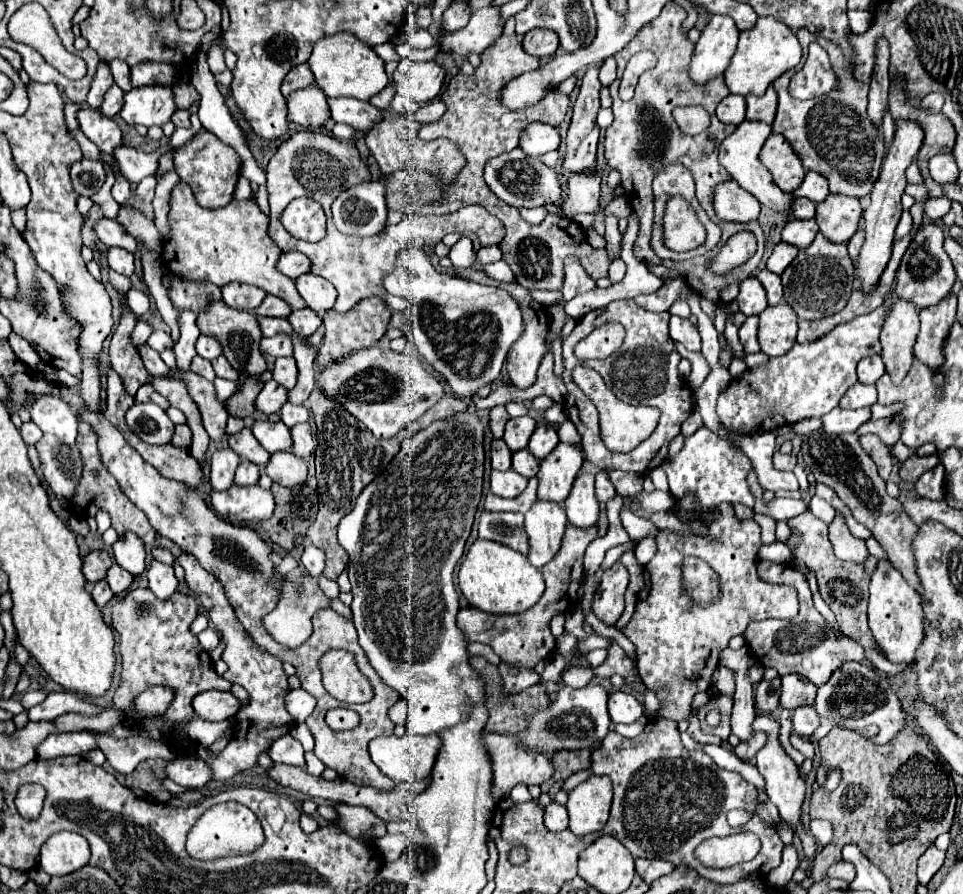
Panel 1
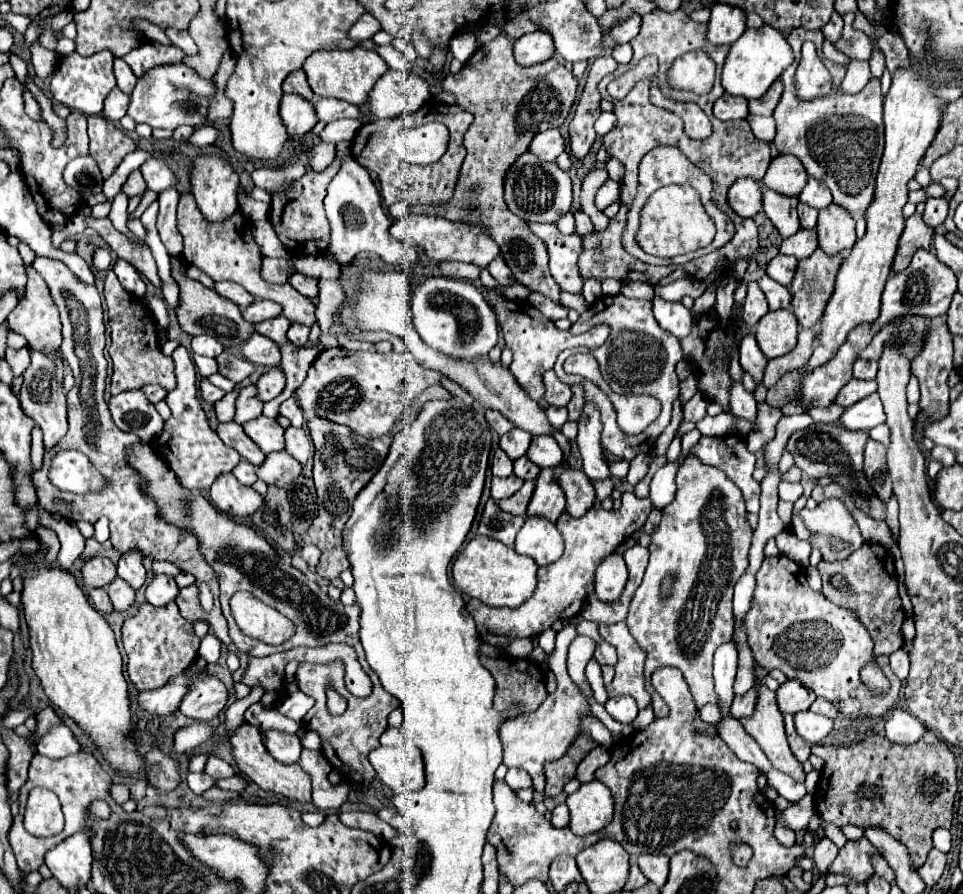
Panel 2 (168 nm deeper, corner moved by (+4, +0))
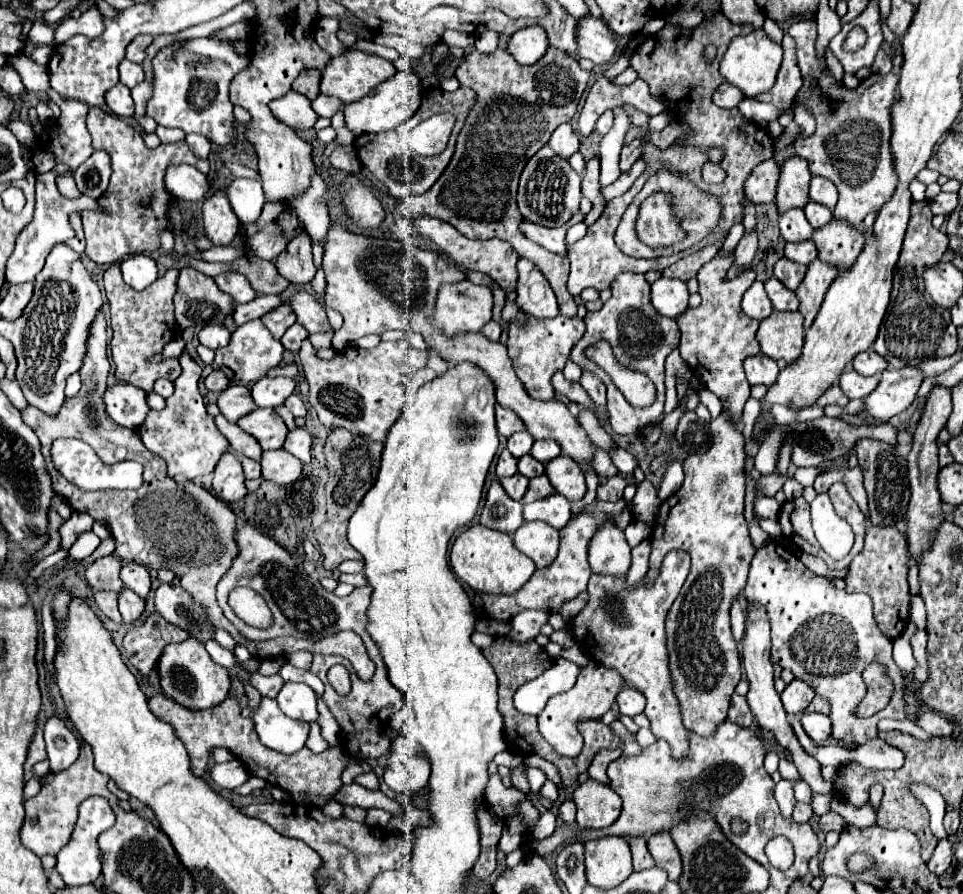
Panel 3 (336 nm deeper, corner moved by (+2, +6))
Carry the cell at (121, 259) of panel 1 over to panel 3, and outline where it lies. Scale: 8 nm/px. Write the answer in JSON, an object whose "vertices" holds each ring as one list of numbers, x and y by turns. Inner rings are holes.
{"vertices":[[147,254,125,258,121,262,121,270,123,270,123,280,135,290,145,290,157,280,157,264]]}

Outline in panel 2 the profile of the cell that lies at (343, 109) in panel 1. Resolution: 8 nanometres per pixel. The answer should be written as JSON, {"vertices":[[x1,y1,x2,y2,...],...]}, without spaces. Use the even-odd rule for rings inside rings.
{"vertices":[[319,98,315,102,315,110,319,120,323,122,335,122,341,118,359,118,359,108,355,104,343,102,343,100,333,100,333,98]]}

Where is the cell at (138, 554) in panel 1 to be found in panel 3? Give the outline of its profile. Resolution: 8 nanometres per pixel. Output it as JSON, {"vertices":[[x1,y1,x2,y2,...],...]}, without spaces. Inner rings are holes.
{"vertices":[[125,564,121,570,121,580,123,580,125,588,133,590,141,598,147,598,149,590,151,590,151,578,149,578,149,570,145,566]]}

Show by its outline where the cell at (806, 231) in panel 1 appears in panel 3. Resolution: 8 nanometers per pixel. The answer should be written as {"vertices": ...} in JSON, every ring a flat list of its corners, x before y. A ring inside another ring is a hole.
{"vertices":[[811,240,807,242,799,242,799,244,787,244,785,246,785,258,789,258,791,262,797,262,797,264,811,264,815,258,817,258,817,250,815,250,815,244]]}

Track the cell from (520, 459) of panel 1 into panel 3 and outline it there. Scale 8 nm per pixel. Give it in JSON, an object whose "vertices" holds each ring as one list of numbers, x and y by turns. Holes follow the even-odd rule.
{"vertices":[[525,454,523,458,519,458,519,472,527,478,535,478,545,474,545,466,539,460,535,460,531,454]]}

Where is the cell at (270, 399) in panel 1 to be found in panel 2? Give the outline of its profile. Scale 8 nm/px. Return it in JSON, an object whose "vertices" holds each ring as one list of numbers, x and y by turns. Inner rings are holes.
{"vertices":[[255,384,241,388,235,406,237,406,237,414,235,414,237,424,245,424,245,422,261,416,263,402,259,402,259,398,255,398]]}

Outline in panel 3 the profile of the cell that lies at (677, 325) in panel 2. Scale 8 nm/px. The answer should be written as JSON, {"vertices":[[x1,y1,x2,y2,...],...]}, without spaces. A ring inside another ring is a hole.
{"vertices":[[659,278,651,284,651,302,657,312,663,316,675,318,687,308,689,290,683,280,677,278]]}

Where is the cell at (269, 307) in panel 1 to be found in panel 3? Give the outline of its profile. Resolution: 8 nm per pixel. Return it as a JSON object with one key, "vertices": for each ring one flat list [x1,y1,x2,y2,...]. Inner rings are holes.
{"vertices":[[257,296,255,300,247,302,247,304,241,304,241,306,235,306,233,310,233,320,237,326,249,322,249,320,255,320,255,318,261,318,265,316,267,312,275,310,277,306,281,304,279,296]]}

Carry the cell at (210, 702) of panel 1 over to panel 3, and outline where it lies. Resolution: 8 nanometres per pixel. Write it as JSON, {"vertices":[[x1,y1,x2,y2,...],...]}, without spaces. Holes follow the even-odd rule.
{"vertices":[[195,638,183,640,181,644,167,644,163,654,159,656,157,670,159,670,163,692,185,708,207,710,207,708,221,704,229,694,231,678,229,678,227,670,221,668,219,664,215,664,211,660,211,656,207,654,205,646]]}

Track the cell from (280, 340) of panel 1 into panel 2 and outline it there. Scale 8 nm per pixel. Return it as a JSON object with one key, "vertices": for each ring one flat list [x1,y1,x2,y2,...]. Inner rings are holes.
{"vertices":[[257,332,241,346,241,354,245,360,251,360,251,362,257,362,263,366,275,366,281,362,279,346,275,346,275,342,271,342,269,338,265,338]]}

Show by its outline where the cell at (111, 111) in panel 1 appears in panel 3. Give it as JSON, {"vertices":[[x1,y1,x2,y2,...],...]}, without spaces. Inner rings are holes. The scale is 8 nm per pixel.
{"vertices":[[119,82,117,86,113,86,105,94,105,100,107,100,107,106,111,108,111,112,115,116,121,116,121,118,133,116,133,98,131,98,131,92,125,84]]}

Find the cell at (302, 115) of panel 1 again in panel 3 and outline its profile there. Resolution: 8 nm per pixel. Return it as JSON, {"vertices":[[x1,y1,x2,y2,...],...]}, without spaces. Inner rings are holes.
{"vertices":[[293,90,287,92,285,96,273,100,269,104,269,108,279,122,287,124,293,130,309,130,309,128,313,128,313,124,319,118,317,112,311,108,311,102]]}

